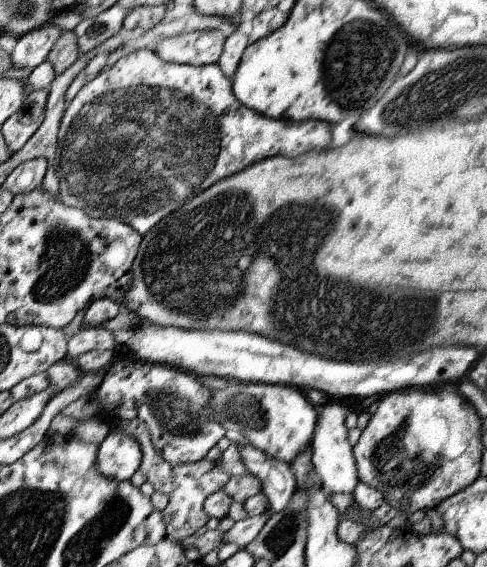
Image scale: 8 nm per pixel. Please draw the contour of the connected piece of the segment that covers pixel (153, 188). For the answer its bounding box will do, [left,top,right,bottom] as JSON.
[53,49,331,235]

